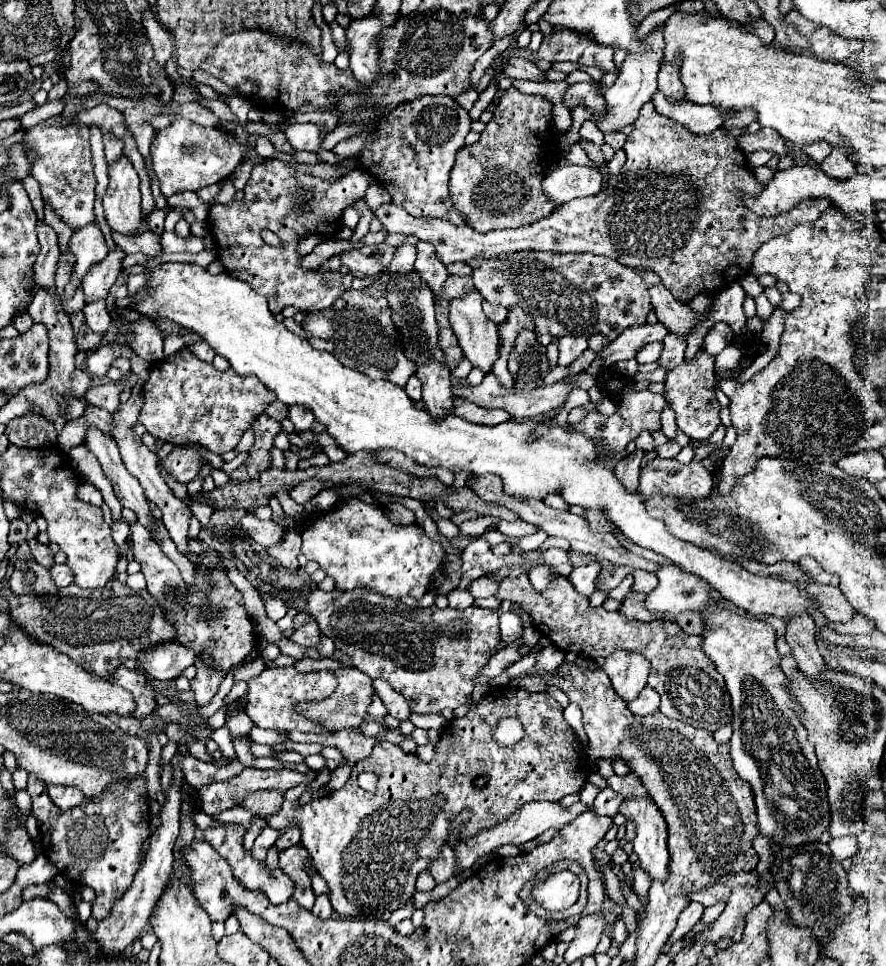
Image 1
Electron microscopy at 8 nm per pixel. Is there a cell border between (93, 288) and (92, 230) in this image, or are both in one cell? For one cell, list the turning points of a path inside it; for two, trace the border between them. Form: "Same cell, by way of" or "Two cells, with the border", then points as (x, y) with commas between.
Two cells, with the border (81, 281), (98, 262), (107, 258), (109, 253)

